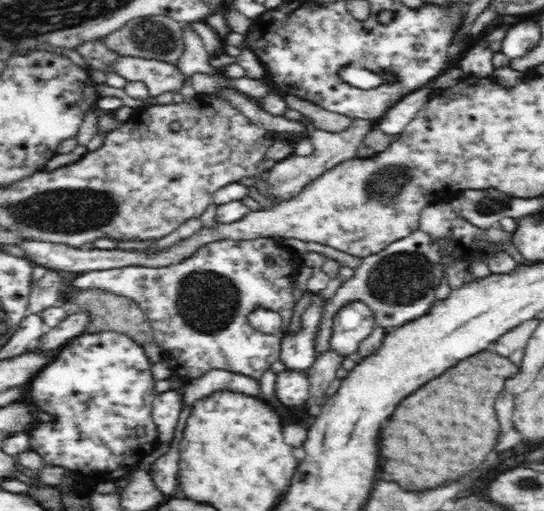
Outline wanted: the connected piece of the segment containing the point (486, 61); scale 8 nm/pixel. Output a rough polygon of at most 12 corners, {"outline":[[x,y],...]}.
{"outline":[[488,37],[462,53],[464,74],[491,78],[495,52]]}

